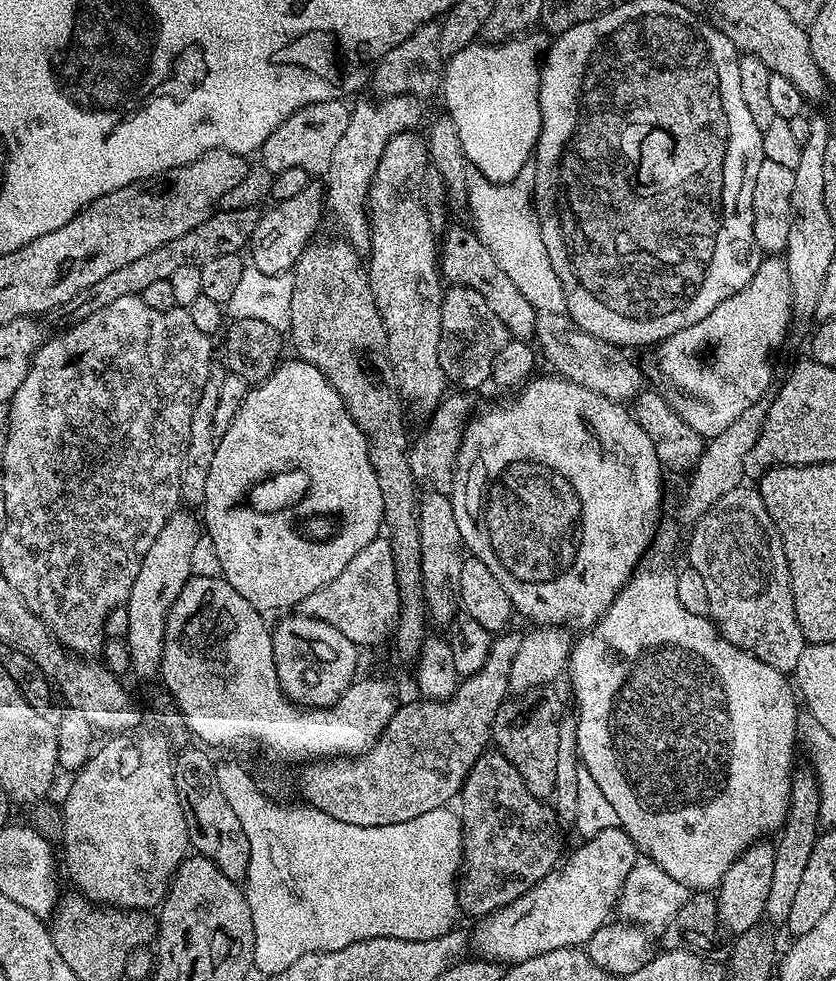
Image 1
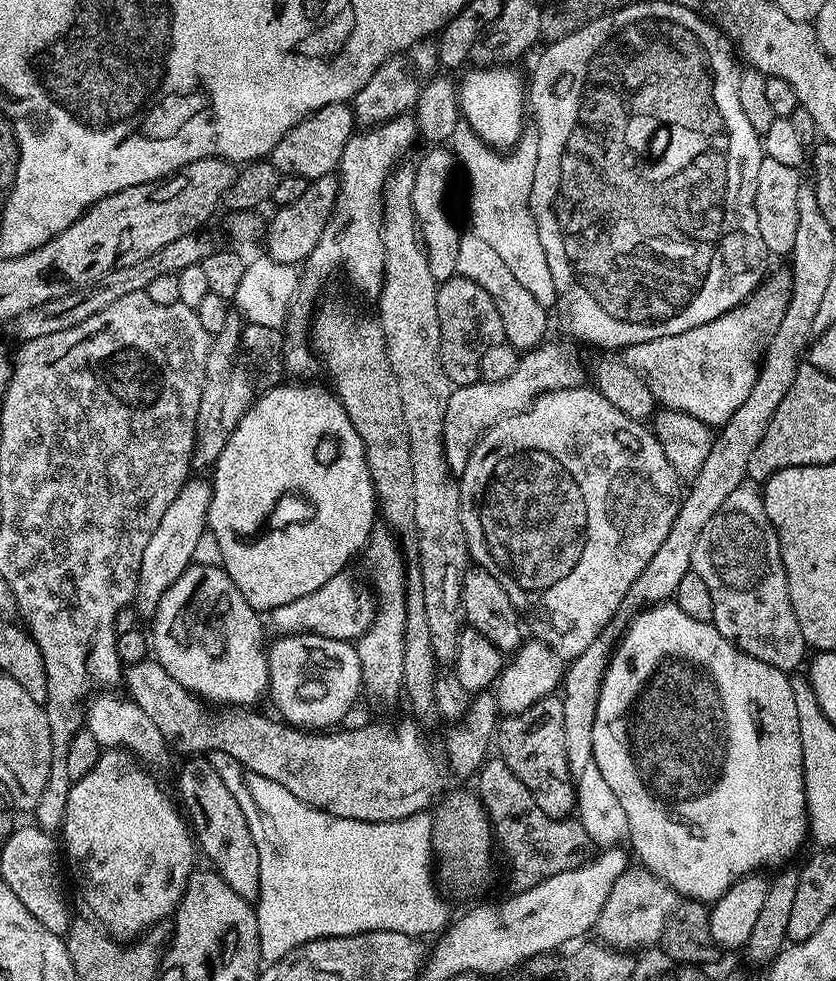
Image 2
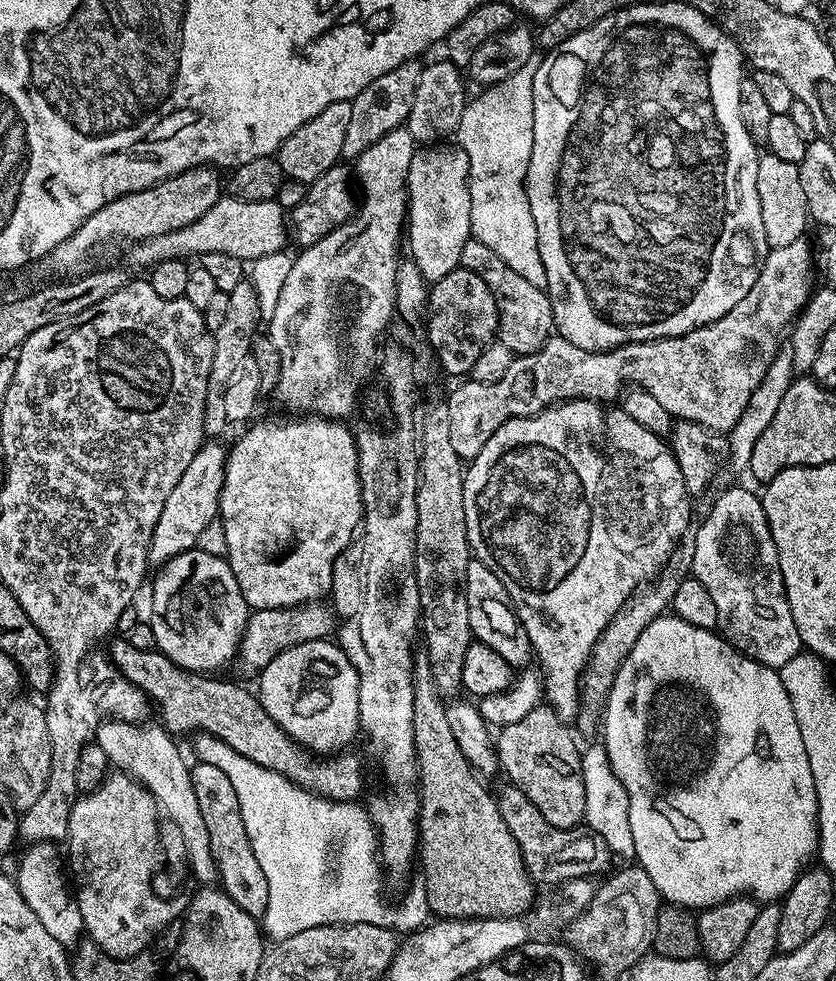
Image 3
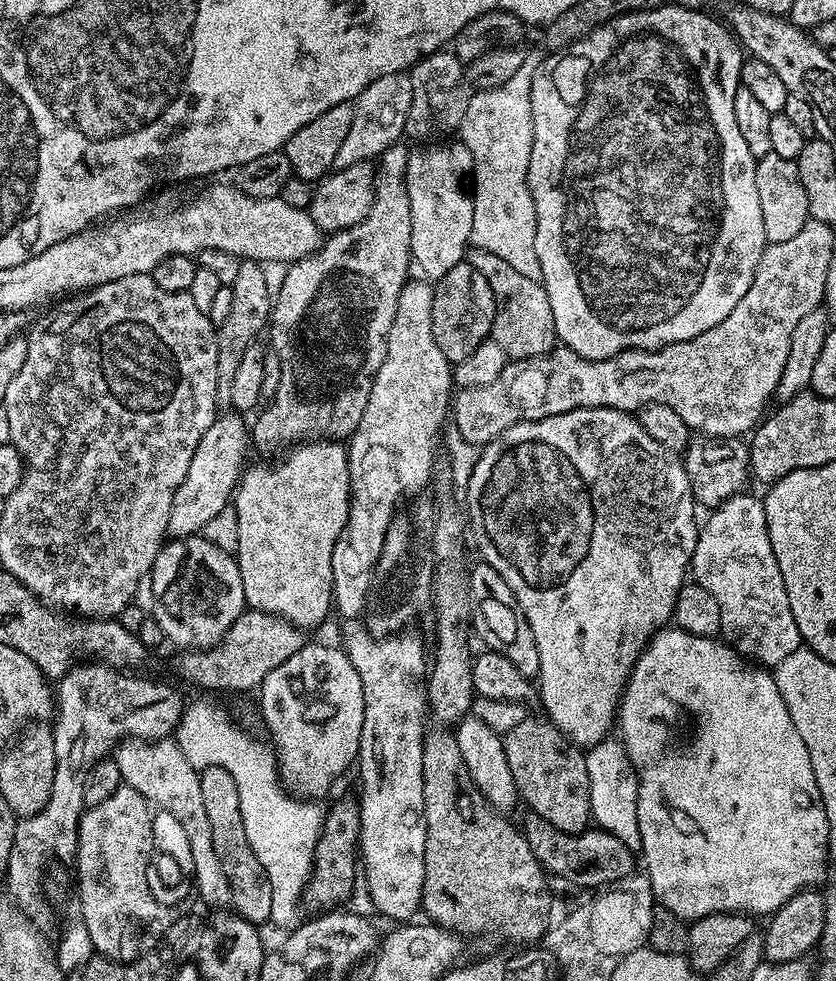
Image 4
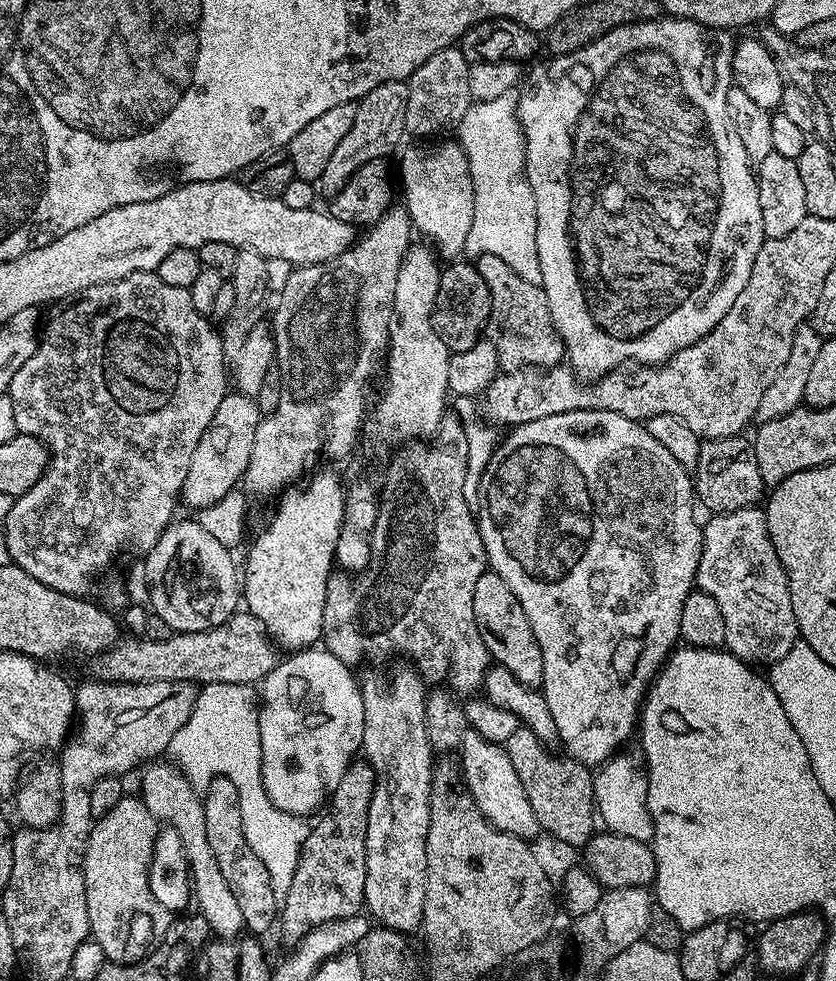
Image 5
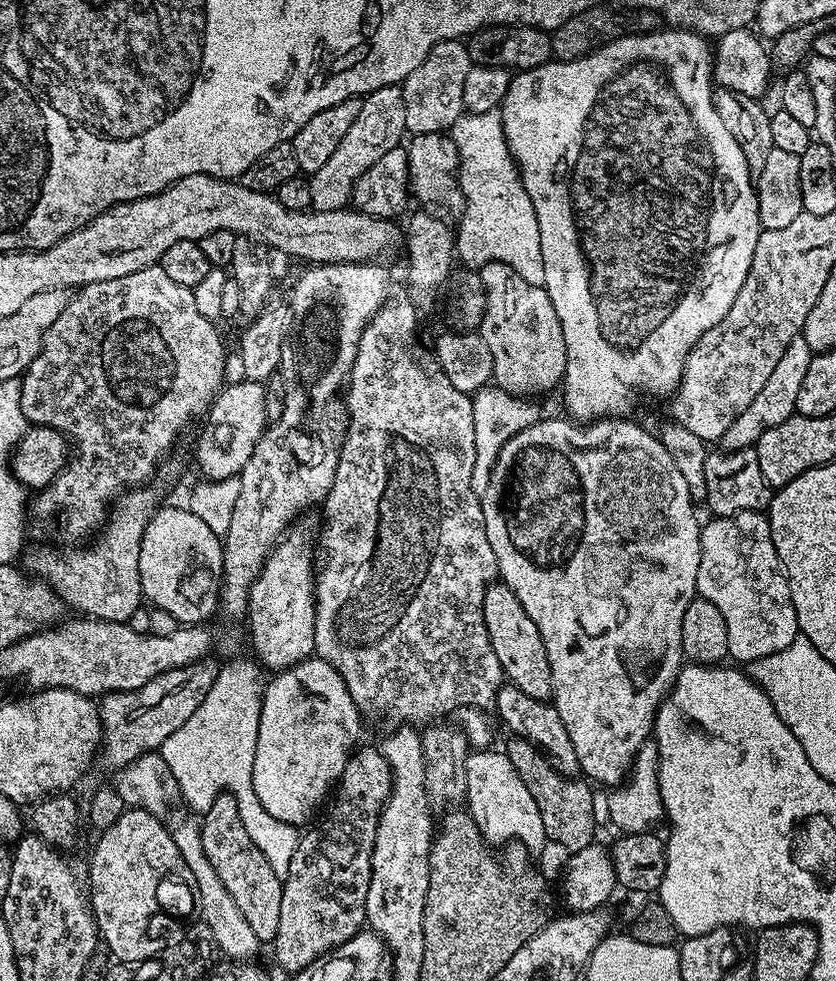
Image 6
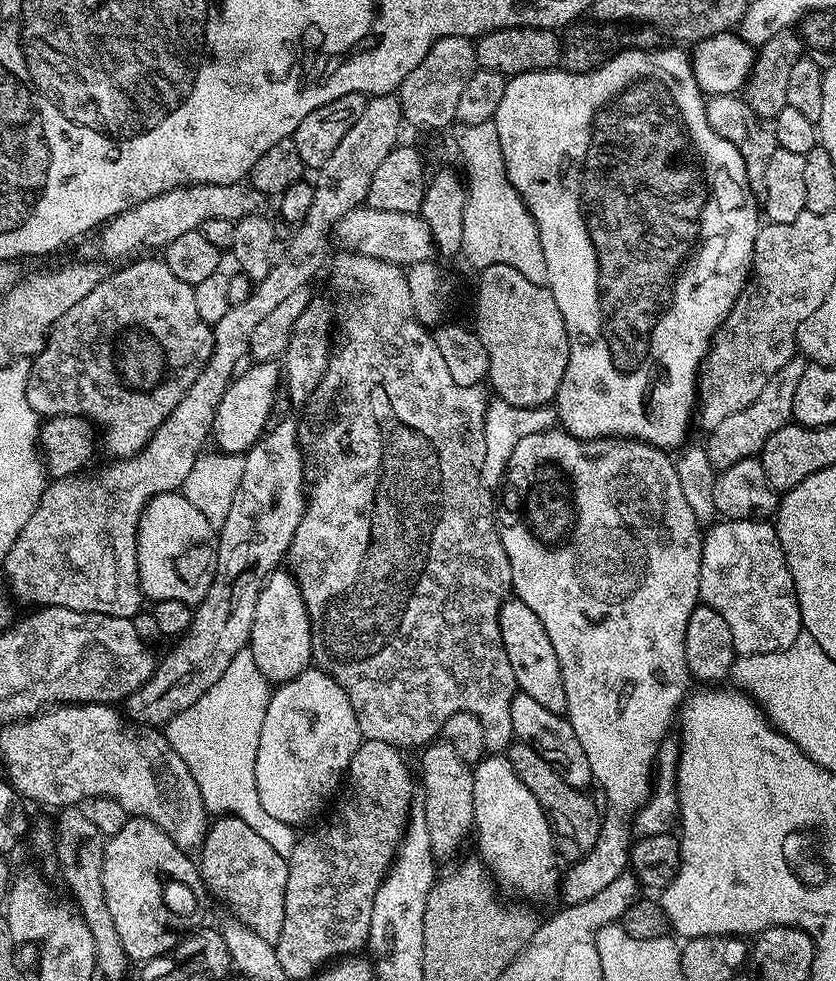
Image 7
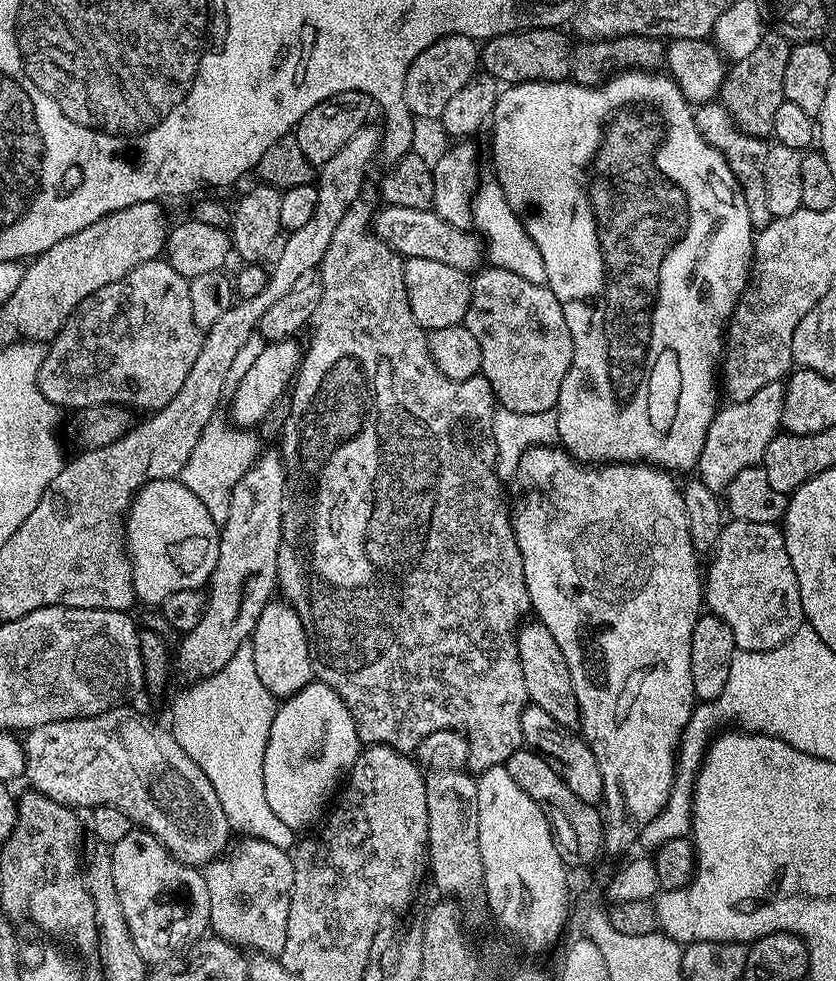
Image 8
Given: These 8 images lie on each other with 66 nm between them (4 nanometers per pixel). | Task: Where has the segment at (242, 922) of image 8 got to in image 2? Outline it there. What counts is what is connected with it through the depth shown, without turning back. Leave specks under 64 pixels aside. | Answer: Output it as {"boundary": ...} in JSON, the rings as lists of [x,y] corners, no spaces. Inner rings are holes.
{"boundary":[[[196,754],[185,760],[188,761],[180,768],[180,794],[184,798],[185,809],[200,808],[199,847],[212,859],[211,867],[224,879],[226,886],[238,894],[238,898],[249,902],[259,900],[258,846],[254,846],[242,806],[238,806],[238,802],[234,802],[234,794],[226,790],[226,782],[222,782],[218,770],[214,770],[211,759]]]}

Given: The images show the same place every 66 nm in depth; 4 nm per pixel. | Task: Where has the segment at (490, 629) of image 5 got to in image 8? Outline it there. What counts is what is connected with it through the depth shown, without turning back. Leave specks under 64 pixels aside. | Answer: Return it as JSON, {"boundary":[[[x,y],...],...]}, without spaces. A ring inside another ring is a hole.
{"boundary":[[[524,622],[519,625],[516,634],[518,646],[518,662],[522,662],[522,678],[526,678],[526,694],[531,703],[542,706],[554,722],[573,730],[579,729],[580,711],[578,700],[574,698],[574,682],[570,682],[570,666],[566,666],[566,658],[558,642],[554,642],[554,634],[546,630],[539,622]]]}

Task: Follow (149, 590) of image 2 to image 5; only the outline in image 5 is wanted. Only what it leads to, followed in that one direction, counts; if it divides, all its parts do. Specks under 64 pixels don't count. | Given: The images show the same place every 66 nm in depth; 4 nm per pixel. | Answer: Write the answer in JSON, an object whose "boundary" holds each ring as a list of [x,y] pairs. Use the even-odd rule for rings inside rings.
{"boundary":[[[232,390],[222,398],[214,418],[206,426],[201,441],[194,449],[182,491],[183,503],[188,503],[193,510],[205,508],[221,500],[227,492],[233,491],[243,481],[244,471],[252,460],[256,428],[261,419],[260,407],[256,405],[253,397]]]}

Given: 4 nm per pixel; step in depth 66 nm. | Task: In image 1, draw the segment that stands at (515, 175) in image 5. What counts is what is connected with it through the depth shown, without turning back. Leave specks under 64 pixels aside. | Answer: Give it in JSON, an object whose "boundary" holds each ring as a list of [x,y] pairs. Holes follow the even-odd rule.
{"boundary":[[[532,162],[524,164],[520,173],[513,180],[507,182],[493,182],[479,174],[469,175],[466,208],[467,211],[472,211],[470,224],[476,235],[488,247],[490,254],[494,254],[494,262],[498,262],[498,266],[502,266],[502,270],[506,270],[510,282],[514,282],[514,286],[518,286],[518,290],[522,290],[526,302],[530,302],[530,306],[534,306],[537,313],[567,313],[566,294],[562,290],[562,282],[558,282],[558,274],[554,274],[554,266],[550,266],[550,254],[546,254],[546,242],[542,242],[542,230],[532,199],[535,181],[536,165]]]}

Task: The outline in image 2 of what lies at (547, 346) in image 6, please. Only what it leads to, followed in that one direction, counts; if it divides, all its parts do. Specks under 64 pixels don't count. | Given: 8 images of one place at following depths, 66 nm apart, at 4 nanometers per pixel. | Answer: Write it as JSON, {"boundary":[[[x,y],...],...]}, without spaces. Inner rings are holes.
{"boundary":[[[471,230],[465,231],[458,242],[458,258],[456,273],[457,276],[465,276],[476,280],[490,298],[494,298],[494,306],[498,306],[498,314],[502,318],[502,330],[507,343],[517,350],[527,350],[536,347],[545,339],[548,332],[549,309],[543,306],[514,278],[514,274],[506,262],[487,242],[478,238],[478,234]]]}

